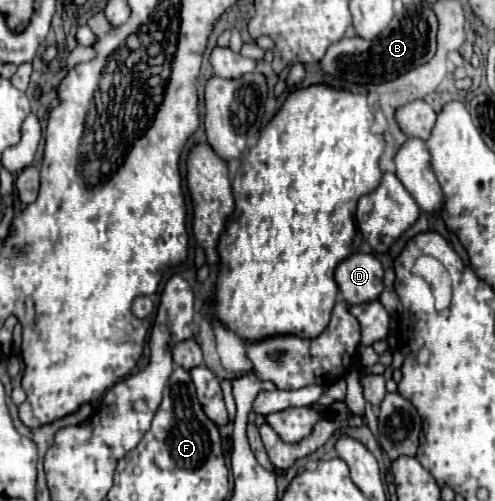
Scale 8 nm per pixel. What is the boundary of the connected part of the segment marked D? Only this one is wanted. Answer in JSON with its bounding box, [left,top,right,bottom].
[334,252,384,306]

